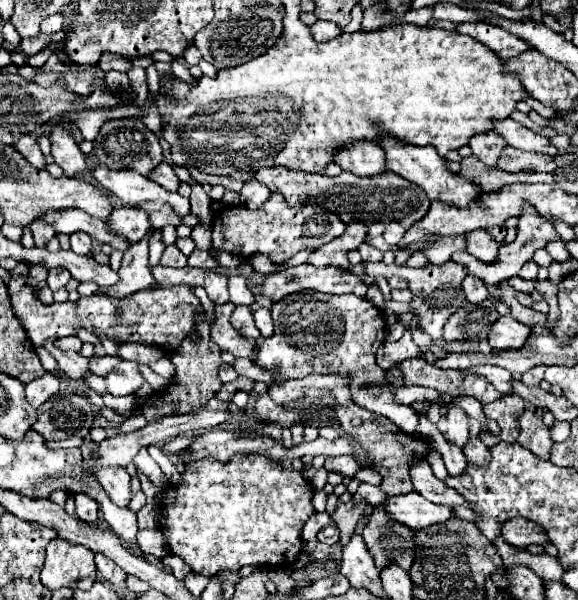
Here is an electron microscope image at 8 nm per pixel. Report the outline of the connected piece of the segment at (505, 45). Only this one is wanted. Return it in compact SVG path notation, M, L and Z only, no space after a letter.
M462 23L462 25L458 25L456 31L466 33L470 37L474 37L476 41L492 47L492 51L496 55L500 55L504 61L532 49L532 45L528 41L524 41L492 23Z

